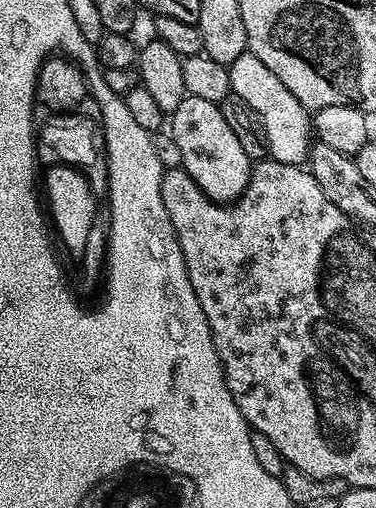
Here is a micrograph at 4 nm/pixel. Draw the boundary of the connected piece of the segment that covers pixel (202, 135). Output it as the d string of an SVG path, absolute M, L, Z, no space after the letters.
M187 95L168 117L168 134L180 147L182 170L214 201L229 203L240 197L250 182L252 162L224 120L219 102Z

